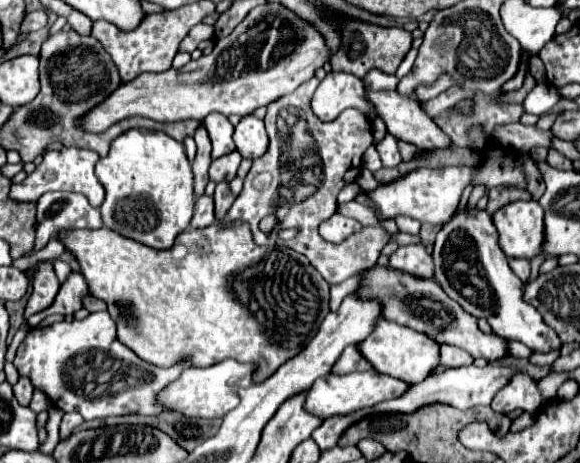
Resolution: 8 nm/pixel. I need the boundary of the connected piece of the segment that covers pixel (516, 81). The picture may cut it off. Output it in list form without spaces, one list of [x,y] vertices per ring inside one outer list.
[[[521,62],[521,70],[517,72],[517,76],[515,78],[511,78],[505,86],[503,86],[503,90],[505,92],[511,92],[511,90],[519,90],[521,86],[523,86],[523,78],[525,78],[525,72],[527,72],[527,68],[525,68],[525,64]]]

